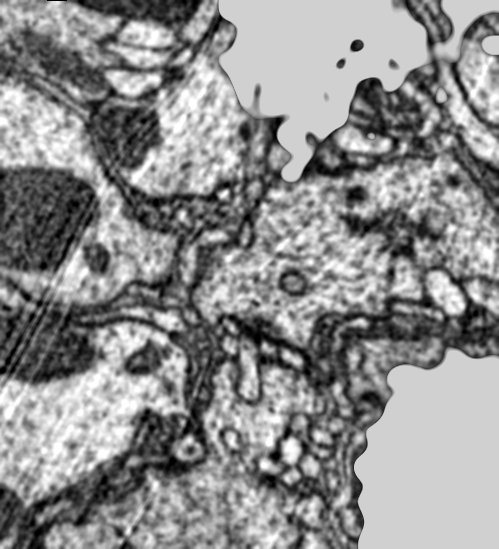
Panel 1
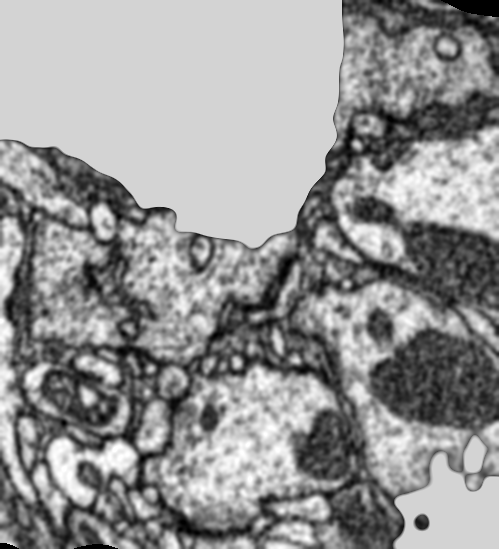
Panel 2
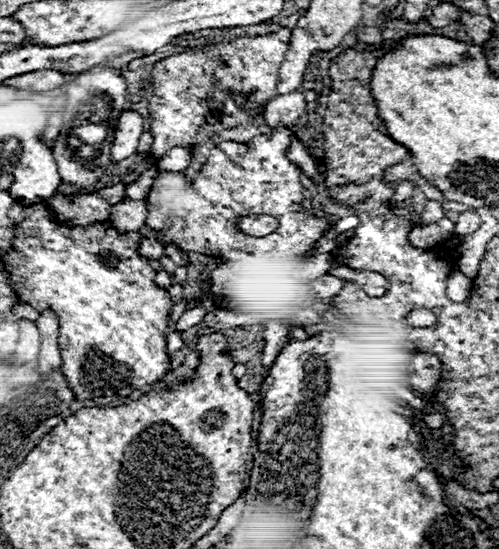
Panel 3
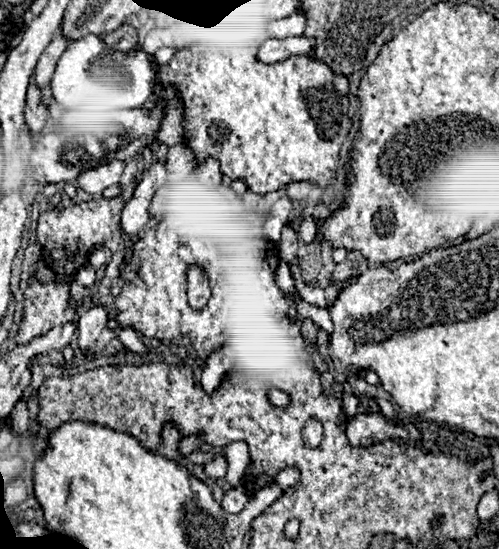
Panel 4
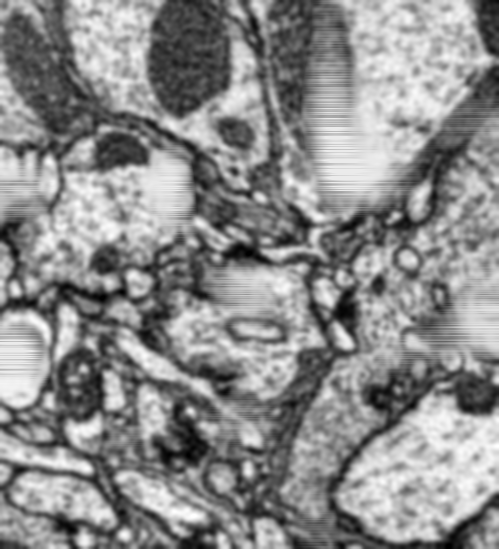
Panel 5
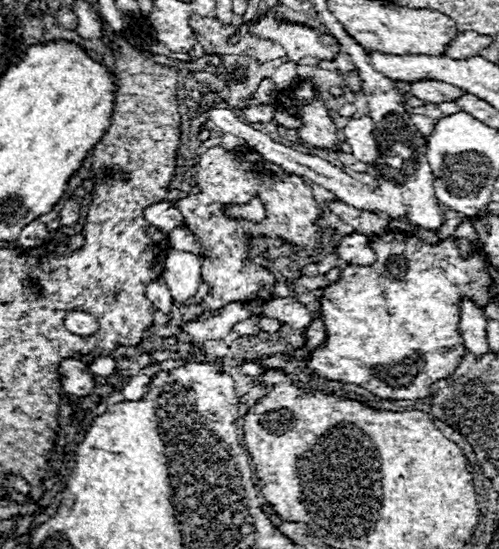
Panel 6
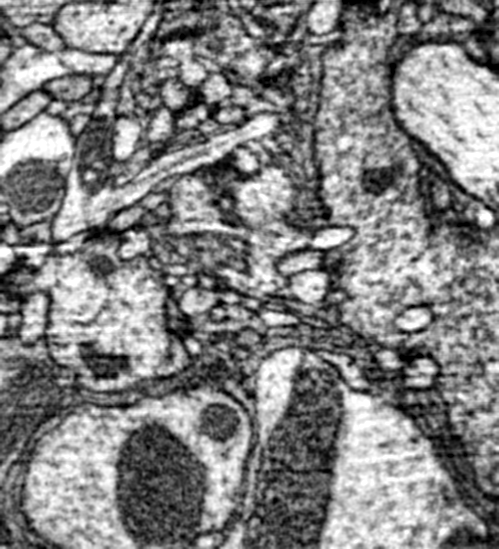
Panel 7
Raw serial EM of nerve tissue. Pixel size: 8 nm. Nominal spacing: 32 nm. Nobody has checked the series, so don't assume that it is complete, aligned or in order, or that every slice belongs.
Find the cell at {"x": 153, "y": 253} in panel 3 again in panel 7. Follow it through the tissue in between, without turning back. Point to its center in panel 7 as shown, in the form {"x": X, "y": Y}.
{"x": 135, "y": 241}

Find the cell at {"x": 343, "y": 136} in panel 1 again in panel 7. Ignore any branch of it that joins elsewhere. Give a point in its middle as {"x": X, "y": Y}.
{"x": 126, "y": 135}

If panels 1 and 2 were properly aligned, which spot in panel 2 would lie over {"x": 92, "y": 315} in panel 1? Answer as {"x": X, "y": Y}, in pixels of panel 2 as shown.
{"x": 399, "y": 275}

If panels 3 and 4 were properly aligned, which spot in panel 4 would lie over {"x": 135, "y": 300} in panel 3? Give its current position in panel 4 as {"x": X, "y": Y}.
{"x": 257, "y": 151}

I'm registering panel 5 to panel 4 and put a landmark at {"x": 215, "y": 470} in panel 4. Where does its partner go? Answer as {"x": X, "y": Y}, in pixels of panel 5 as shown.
{"x": 420, "y": 366}

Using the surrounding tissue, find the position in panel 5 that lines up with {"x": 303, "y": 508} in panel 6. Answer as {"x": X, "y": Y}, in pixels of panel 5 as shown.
{"x": 226, "y": 31}

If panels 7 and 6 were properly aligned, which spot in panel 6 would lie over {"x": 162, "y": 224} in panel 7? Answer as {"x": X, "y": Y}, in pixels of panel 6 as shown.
{"x": 324, "y": 232}

